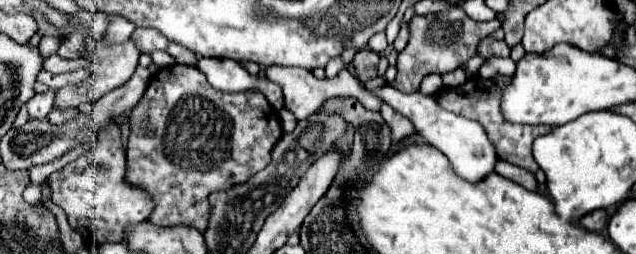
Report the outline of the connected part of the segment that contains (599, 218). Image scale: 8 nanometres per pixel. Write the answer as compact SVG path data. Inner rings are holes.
M594 210L586 216L580 218L580 224L586 228L586 230L592 230L592 232L602 232L608 224L608 214L606 210Z

